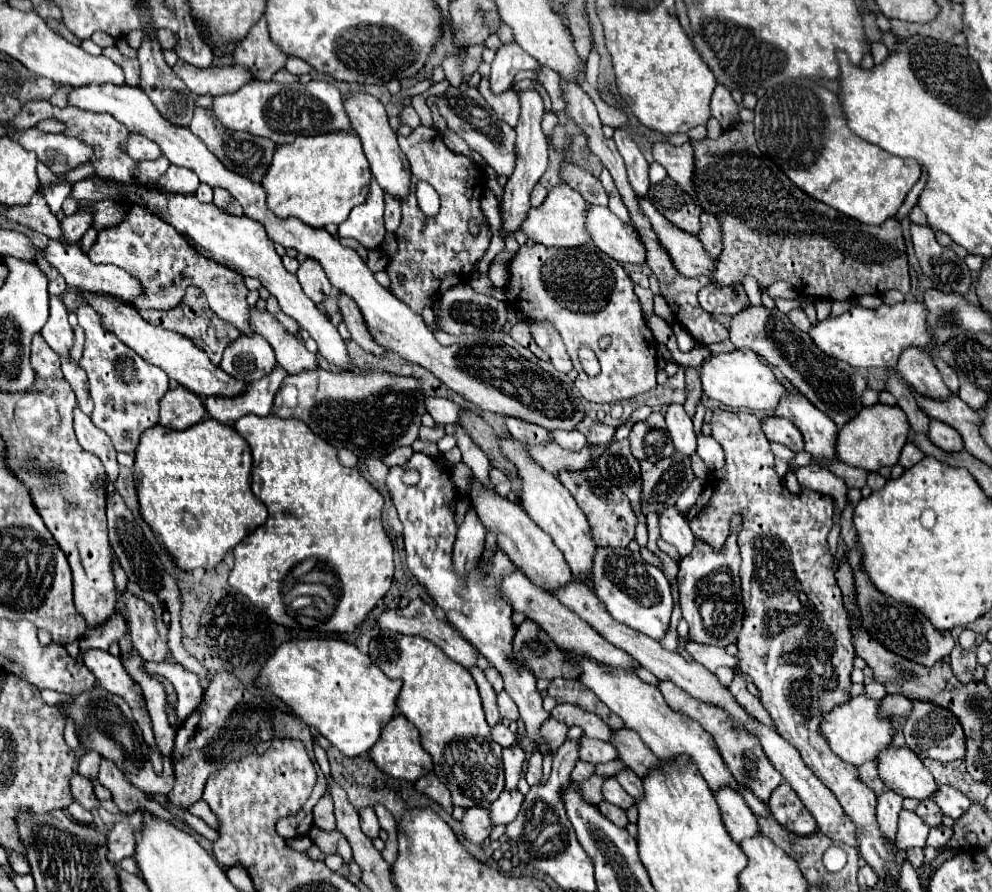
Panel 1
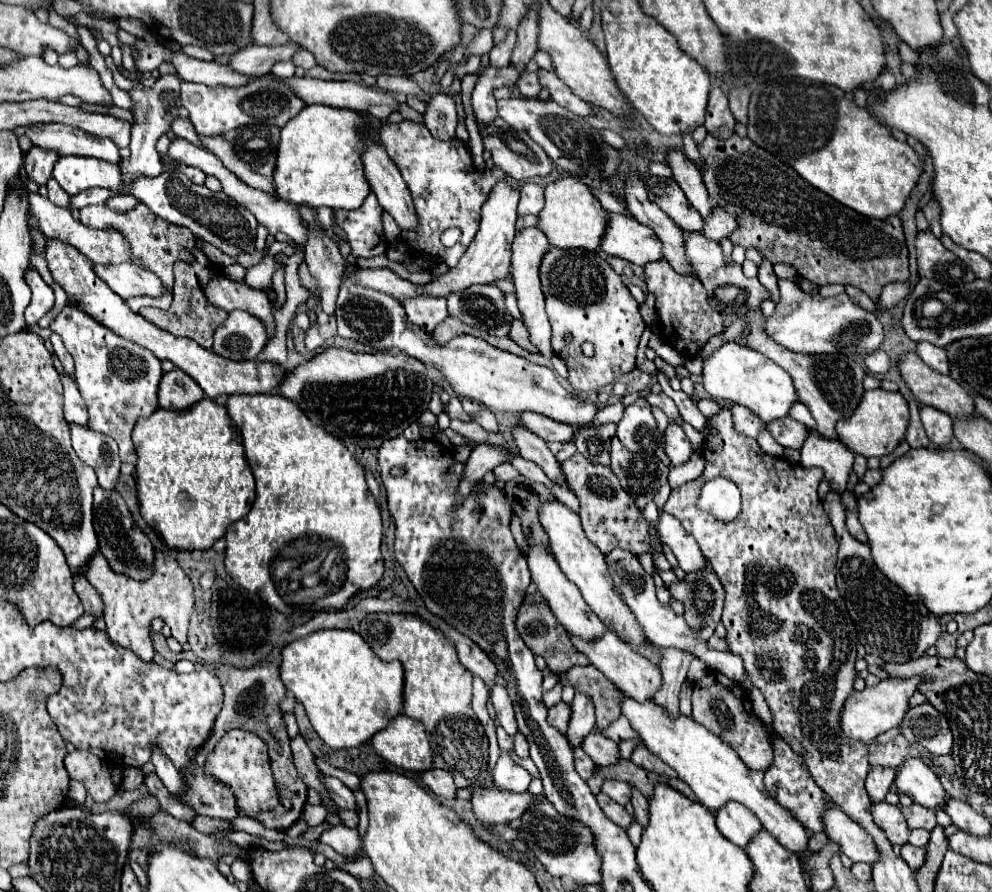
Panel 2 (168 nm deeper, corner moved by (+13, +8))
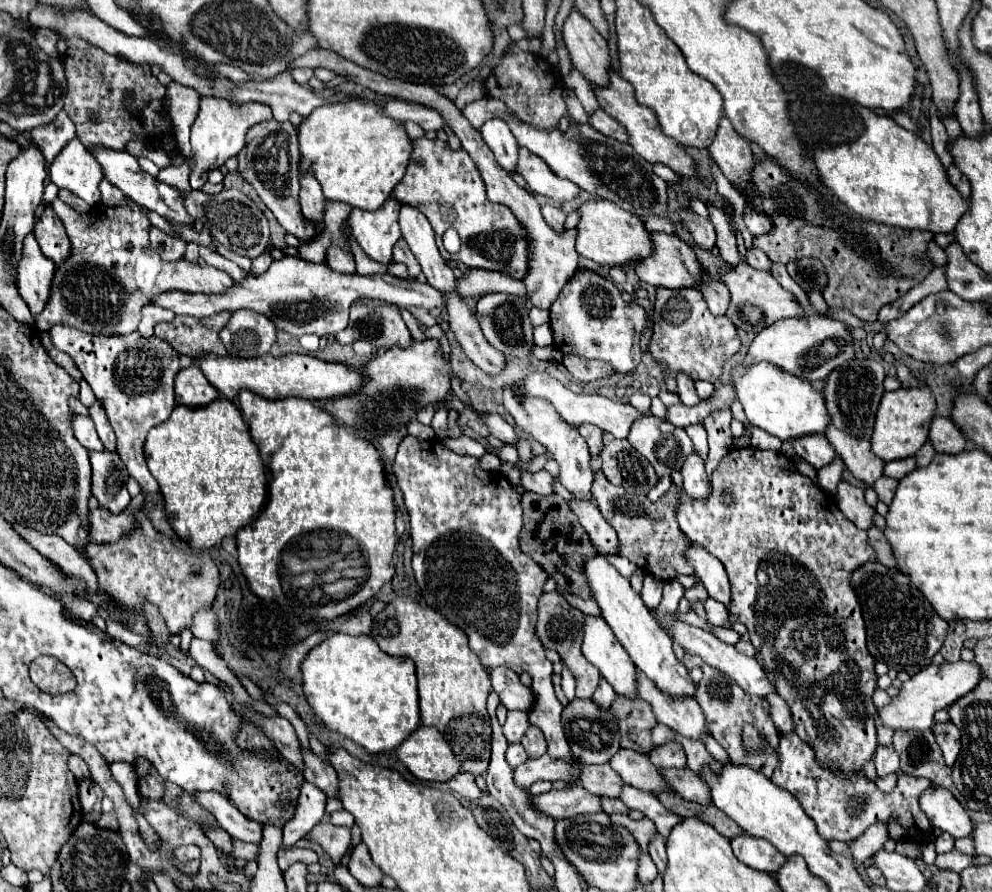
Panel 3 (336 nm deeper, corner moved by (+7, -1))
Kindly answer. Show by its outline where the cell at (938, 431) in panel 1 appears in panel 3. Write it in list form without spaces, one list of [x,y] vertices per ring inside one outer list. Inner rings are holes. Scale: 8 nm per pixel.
[[[934,417],[930,423],[930,435],[928,439],[934,443],[934,449],[938,453],[960,453],[964,449],[964,435],[954,425],[952,419],[946,417]]]

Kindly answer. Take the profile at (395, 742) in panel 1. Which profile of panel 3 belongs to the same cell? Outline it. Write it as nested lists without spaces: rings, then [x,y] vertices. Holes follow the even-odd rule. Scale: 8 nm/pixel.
[[[420,725],[396,747],[396,757],[422,781],[448,781],[458,773],[454,753],[434,727]]]

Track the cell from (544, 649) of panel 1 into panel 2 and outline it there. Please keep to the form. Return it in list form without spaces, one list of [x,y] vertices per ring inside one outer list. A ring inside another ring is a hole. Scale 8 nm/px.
[[[534,592],[530,596],[526,596],[520,612],[518,612],[518,620],[516,620],[516,628],[522,636],[522,640],[526,642],[526,646],[536,654],[536,656],[544,656],[548,668],[554,674],[562,674],[564,670],[570,670],[576,664],[588,664],[588,658],[584,658],[580,654],[580,650],[576,650],[576,646],[572,646],[572,642],[568,642],[568,632],[566,628],[556,620],[556,616],[552,614],[548,602],[544,602],[540,598],[540,592]]]

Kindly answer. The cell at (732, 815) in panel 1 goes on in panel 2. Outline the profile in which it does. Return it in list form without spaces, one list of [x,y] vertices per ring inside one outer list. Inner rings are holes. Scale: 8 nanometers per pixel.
[[[728,802],[716,812],[716,826],[724,838],[728,838],[740,848],[746,848],[750,840],[762,830],[760,820],[756,820],[752,812],[748,812],[738,802]]]

